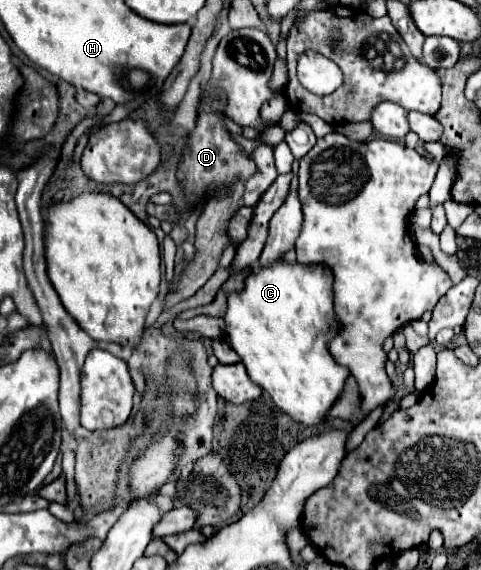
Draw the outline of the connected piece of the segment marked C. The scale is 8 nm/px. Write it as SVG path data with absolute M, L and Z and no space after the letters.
M276 263L276 265L272 265L272 267L256 269L256 271L252 271L252 273L246 277L246 287L244 287L244 291L240 291L240 293L230 293L230 295L228 295L228 309L226 309L226 315L224 315L226 333L228 333L228 343L230 343L232 349L240 355L242 363L246 365L246 371L248 371L250 379L252 379L256 385L260 385L266 393L270 393L270 397L272 397L272 401L276 403L278 409L282 409L292 421L302 423L302 425L306 425L306 427L318 427L318 425L326 419L328 407L332 407L332 403L340 397L340 391L344 389L344 383L346 383L346 379L348 379L348 375L350 375L350 371L348 371L346 367L338 365L338 363L332 359L330 351L328 351L328 343L330 343L330 341L340 333L340 329L342 329L342 325L340 325L340 321L336 319L336 313L334 313L332 281L334 281L334 277L332 277L332 269L330 269L328 265L300 265L300 263L288 265L288 263Z

